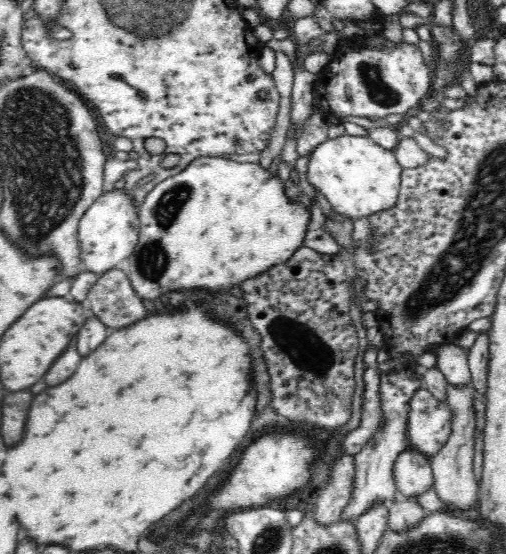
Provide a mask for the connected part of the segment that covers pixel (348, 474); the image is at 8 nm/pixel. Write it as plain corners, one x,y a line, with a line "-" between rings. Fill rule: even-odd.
343,453
333,461
331,479
325,488
318,492
319,496
315,497
316,506
311,516
315,518
317,524
321,526
336,524
344,507
350,503
355,477
353,459
354,456
351,454

